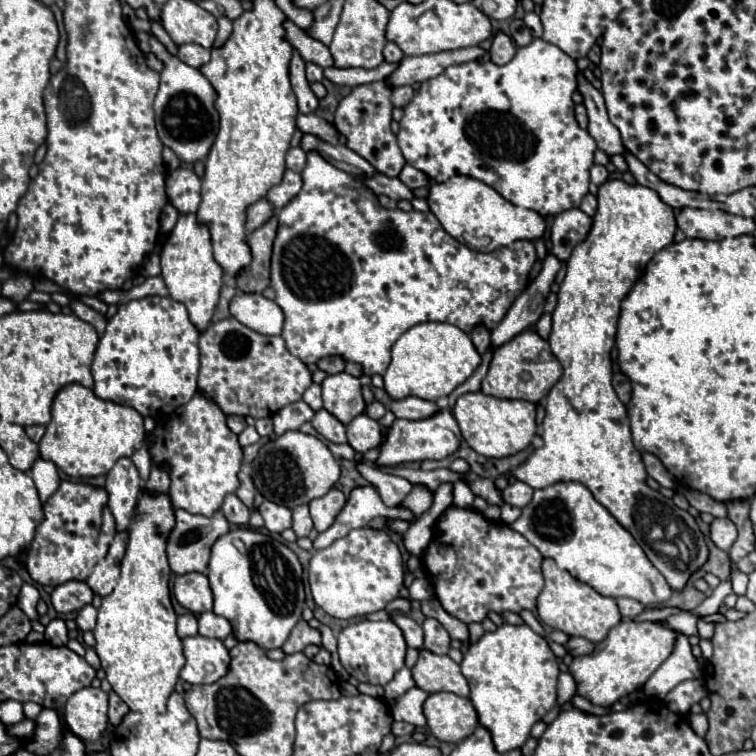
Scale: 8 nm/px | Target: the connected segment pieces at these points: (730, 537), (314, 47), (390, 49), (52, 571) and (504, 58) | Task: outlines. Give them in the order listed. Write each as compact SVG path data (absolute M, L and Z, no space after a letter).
M713 519L713 523L711 523L711 541L719 549L727 551L733 545L735 539L737 539L737 529L735 529L731 519Z
M285 21L285 31L287 31L287 39L291 41L291 45L295 47L295 51L307 61L307 63L315 63L323 69L333 65L333 57L329 53L329 47L323 45L321 41L313 39L311 35L307 35L303 29L295 27L295 23Z
M387 43L383 49L383 55L387 63L399 63L403 59L403 53L399 51L399 47L395 47L395 43Z
M61 481L59 489L43 503L43 521L37 527L35 539L27 551L27 571L33 581L57 587L65 581L85 581L93 567L107 555L115 537L113 515L103 515L107 505L107 491L89 483Z
M495 31L489 53L491 53L493 63L499 63L499 65L509 63L513 59L513 55L515 55L515 43L503 31Z

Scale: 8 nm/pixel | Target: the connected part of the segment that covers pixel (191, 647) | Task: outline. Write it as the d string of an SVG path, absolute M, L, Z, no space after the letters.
M203 635L183 639L185 667L181 669L181 679L191 685L215 683L229 673L231 653L219 639L209 639Z

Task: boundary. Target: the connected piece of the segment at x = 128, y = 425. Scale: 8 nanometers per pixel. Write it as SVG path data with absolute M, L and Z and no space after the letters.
M71 383L65 385L51 407L51 421L39 441L41 457L53 461L69 477L107 475L121 457L131 457L145 443L143 417L127 405L99 399L91 389Z

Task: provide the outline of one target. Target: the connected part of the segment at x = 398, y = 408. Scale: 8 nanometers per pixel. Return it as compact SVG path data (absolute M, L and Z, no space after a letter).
M405 397L405 399L399 399L399 401L391 401L389 409L395 413L395 417L411 419L411 421L431 417L433 413L439 411L437 403L425 401L425 399L419 399L419 397Z

